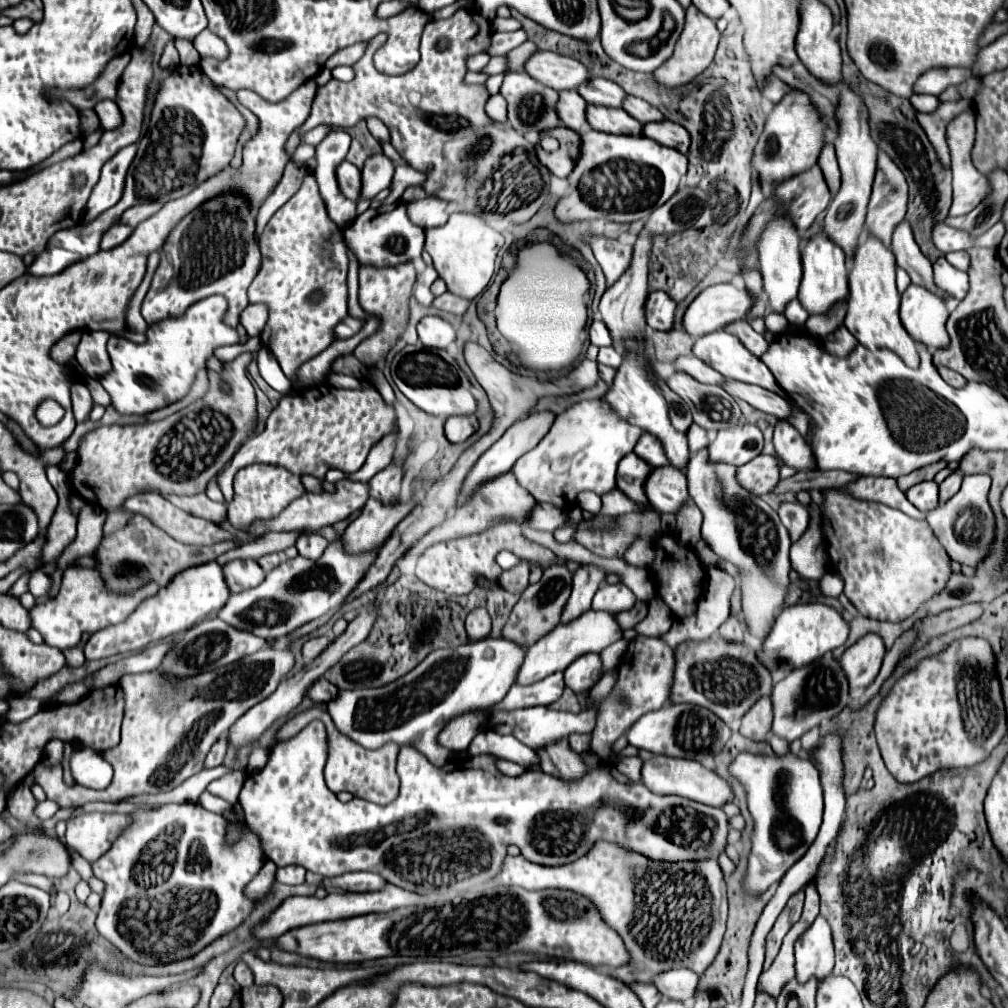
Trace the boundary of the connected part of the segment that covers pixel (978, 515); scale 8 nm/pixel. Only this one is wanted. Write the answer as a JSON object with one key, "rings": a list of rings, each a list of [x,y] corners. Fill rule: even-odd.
{"rings":[[[987,474],[963,476],[961,490],[949,502],[927,512],[927,522],[933,528],[933,532],[937,532],[937,538],[945,546],[951,560],[971,568],[977,568],[989,556],[989,550],[995,540],[995,514],[987,500],[989,486],[991,486],[991,478]]]}

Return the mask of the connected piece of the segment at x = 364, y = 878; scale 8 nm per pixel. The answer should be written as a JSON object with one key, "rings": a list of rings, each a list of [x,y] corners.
{"rings":[[[351,872],[351,874],[323,880],[325,890],[343,888],[349,892],[375,892],[375,890],[383,890],[383,886],[385,886],[385,880],[373,872]]]}

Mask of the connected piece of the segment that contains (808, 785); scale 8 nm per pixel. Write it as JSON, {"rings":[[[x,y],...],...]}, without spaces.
{"rings":[[[739,754],[731,764],[731,774],[737,776],[747,790],[749,812],[755,820],[753,848],[749,854],[749,870],[745,890],[753,896],[773,888],[781,874],[809,850],[823,822],[823,790],[817,768],[799,756],[755,756]]]}

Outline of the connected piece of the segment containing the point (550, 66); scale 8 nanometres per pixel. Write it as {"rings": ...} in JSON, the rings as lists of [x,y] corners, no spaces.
{"rings":[[[537,50],[531,54],[525,62],[525,72],[557,92],[575,90],[581,82],[587,82],[591,78],[581,62],[549,50]]]}

